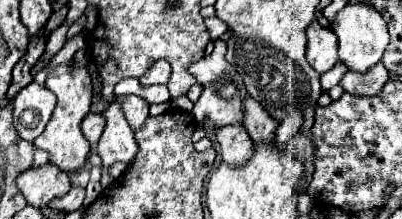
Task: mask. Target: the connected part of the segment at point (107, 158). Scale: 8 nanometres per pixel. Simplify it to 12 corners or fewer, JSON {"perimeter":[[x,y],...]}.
{"perimeter":[[112,101],[102,115],[104,133],[98,141],[102,165],[132,163],[134,133],[122,105]]}

